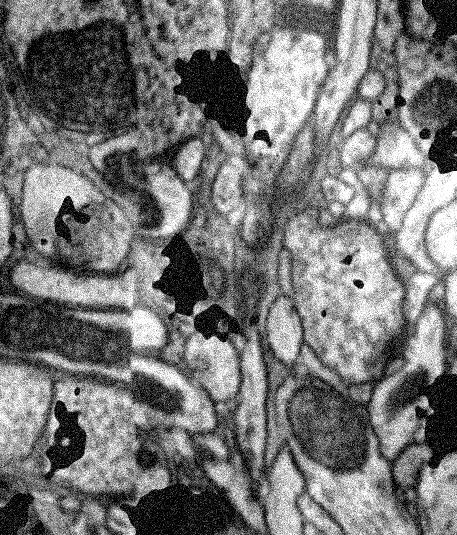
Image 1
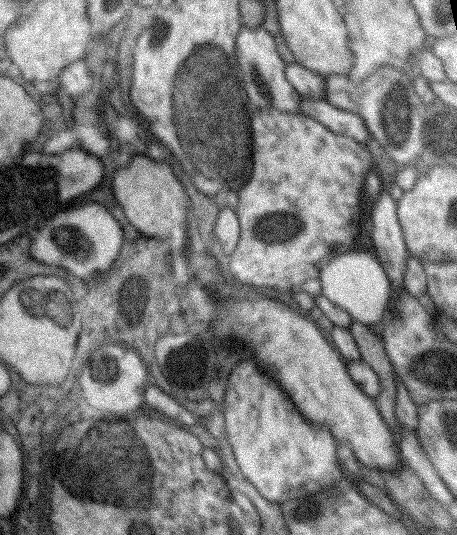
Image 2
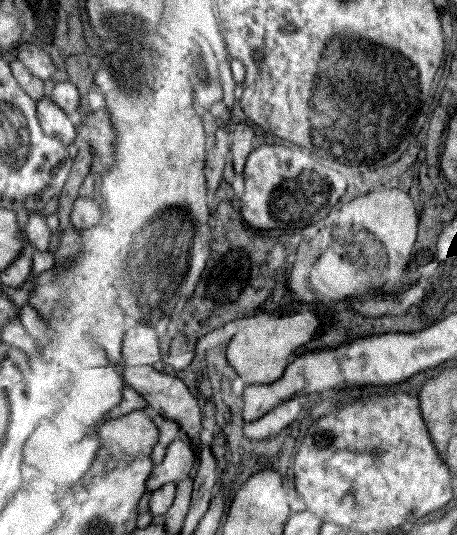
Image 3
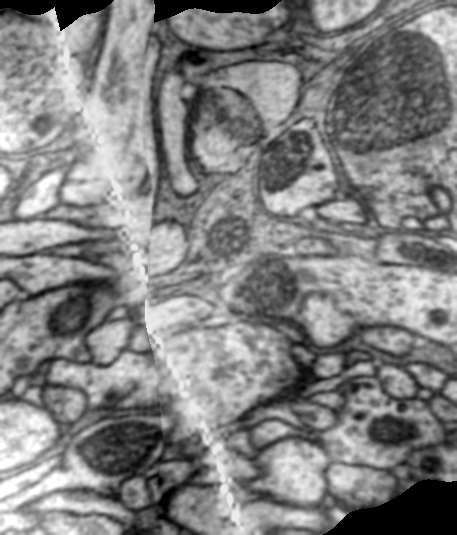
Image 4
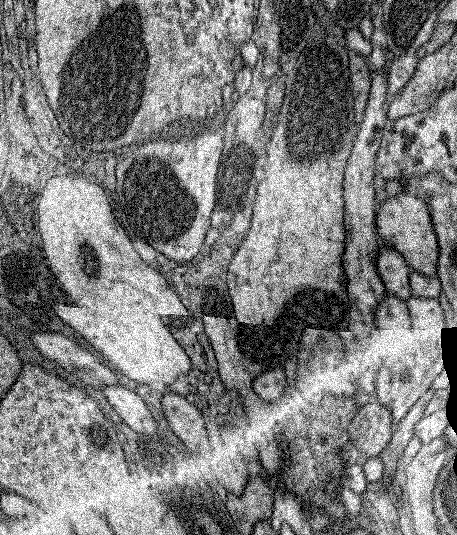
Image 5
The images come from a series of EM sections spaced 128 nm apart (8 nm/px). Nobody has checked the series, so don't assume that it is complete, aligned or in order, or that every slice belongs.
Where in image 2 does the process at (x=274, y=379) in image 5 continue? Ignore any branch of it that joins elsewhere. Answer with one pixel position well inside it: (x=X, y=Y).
(x=226, y=228)

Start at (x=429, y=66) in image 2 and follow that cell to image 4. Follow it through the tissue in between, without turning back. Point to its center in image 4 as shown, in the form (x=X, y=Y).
(x=134, y=493)

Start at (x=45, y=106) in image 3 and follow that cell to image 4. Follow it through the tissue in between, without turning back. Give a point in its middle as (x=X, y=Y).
(x=396, y=380)

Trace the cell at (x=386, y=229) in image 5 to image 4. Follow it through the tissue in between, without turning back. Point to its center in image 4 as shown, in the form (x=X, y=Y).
(x=292, y=473)

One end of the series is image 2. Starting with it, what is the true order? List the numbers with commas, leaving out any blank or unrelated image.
2, 1, 4, 3, 5

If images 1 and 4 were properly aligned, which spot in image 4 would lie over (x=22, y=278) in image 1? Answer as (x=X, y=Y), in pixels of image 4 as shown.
(x=178, y=61)

